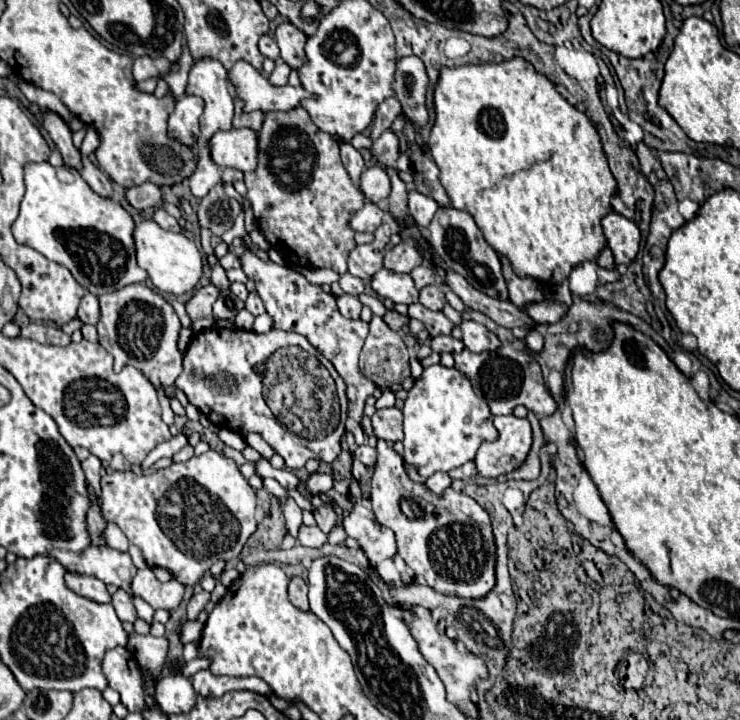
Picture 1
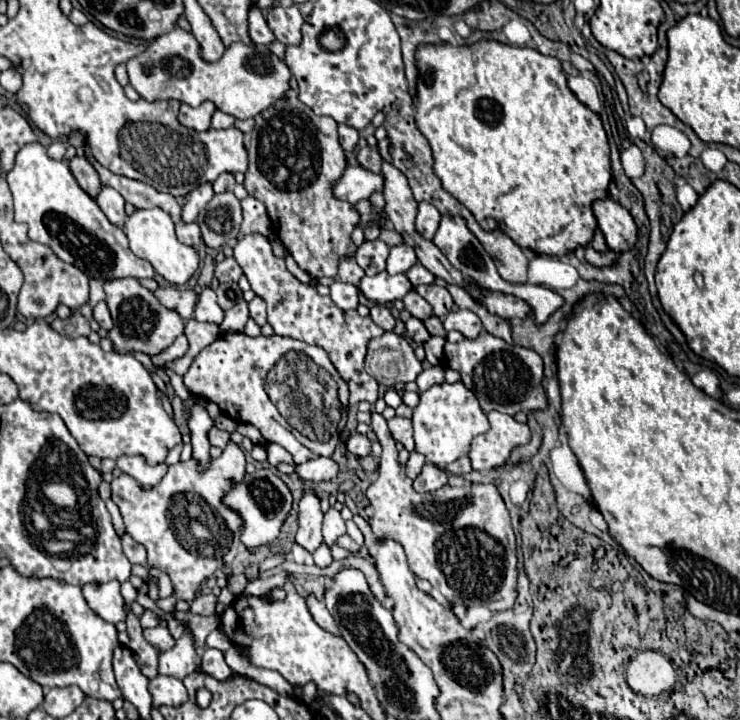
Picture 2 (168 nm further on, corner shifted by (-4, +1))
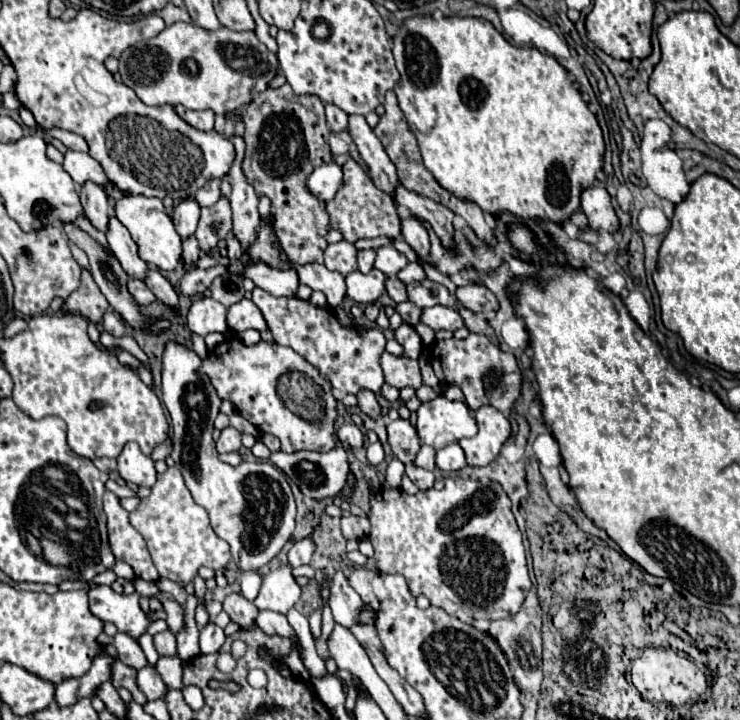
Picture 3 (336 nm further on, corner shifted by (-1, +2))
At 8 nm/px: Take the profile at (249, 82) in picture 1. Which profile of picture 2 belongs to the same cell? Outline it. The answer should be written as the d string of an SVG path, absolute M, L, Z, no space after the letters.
M175 27L173 31L157 37L153 43L147 45L143 53L127 61L127 73L133 89L145 99L145 101L169 101L177 99L181 103L187 103L191 107L199 107L205 101L215 103L215 107L227 115L233 115L235 119L249 119L257 113L271 107L287 89L289 89L289 69L283 61L279 61L277 55L273 55L267 47L261 45L245 45L245 43L233 43L225 47L219 61L205 61L201 57L201 45L193 37L193 33L183 31L181 27Z

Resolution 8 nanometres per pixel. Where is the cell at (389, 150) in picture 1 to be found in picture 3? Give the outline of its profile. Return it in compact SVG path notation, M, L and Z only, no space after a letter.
M348 160L344 166L344 182L342 190L336 194L334 200L326 204L326 210L330 210L330 226L334 230L340 230L348 242L356 242L360 238L376 238L376 236L390 236L396 238L400 234L400 214L396 210L394 200L388 194L382 194L370 176L362 170L362 166L356 160Z

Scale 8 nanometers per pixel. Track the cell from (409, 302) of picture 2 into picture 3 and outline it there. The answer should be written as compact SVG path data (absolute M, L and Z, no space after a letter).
M388 276L388 280L386 280L386 292L388 292L388 296L394 302L406 302L408 300L406 286L398 278L394 278L394 276Z

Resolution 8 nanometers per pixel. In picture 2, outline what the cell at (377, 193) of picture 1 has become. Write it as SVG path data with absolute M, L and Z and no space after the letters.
M347 165L341 179L333 183L333 197L347 203L357 203L361 199L369 199L373 191L381 191L381 187L383 187L381 175L369 173L359 165Z

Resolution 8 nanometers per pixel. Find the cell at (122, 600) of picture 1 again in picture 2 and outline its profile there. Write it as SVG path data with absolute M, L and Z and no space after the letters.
M127 609L127 635L129 635L129 651L133 651L133 659L137 659L137 665L141 667L141 673L147 677L155 677L157 675L157 649L151 647L141 633L141 623L135 617L135 613L131 609Z

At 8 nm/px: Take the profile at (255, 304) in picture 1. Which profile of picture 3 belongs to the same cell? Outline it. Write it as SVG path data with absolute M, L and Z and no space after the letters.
M242 298L240 302L236 302L234 306L228 308L228 326L234 332L244 332L248 328L264 330L266 328L266 320L264 320L262 312L258 310L258 306L252 300Z

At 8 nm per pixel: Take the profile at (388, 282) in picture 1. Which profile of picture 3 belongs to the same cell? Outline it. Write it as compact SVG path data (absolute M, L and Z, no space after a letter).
M370 270L368 274L350 272L346 276L346 296L360 304L374 304L386 292L386 274L380 270Z

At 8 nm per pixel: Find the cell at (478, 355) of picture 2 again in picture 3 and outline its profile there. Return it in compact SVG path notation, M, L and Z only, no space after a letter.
M470 332L464 340L436 340L432 346L430 362L434 374L442 384L456 384L466 396L470 410L478 410L486 404L494 406L500 412L510 412L522 392L522 372L518 368L516 356L494 346L484 334Z

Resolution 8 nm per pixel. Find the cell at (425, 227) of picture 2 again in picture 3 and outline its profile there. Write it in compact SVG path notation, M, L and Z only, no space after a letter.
M404 216L402 234L404 234L404 240L418 252L420 260L424 260L430 252L430 240L428 240L428 230L424 228L422 220L418 220L416 216Z

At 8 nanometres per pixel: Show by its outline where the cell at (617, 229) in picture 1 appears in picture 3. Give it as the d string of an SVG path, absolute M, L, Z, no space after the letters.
M590 186L582 192L582 210L588 216L592 230L606 230L614 234L620 228L618 216L612 206L612 198L604 186Z

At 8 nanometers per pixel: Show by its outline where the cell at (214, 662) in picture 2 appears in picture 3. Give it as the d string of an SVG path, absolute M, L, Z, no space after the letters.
M208 624L206 628L200 630L200 650L202 650L202 654L216 654L216 652L220 652L224 640L226 640L224 630L214 626L214 624Z

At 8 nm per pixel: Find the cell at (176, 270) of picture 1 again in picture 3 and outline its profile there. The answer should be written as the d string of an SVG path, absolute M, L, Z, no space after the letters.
M126 196L116 204L116 218L128 228L132 240L138 246L138 256L154 264L158 270L176 270L182 262L182 238L178 236L172 214L164 208L162 200L146 198L146 196Z

